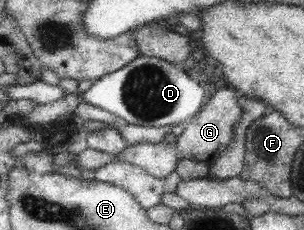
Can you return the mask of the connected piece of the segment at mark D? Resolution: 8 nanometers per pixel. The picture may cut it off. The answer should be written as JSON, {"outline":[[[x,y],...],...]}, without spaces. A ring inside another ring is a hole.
{"outline":[[[138,55],[131,63],[124,65],[116,72],[101,76],[86,91],[82,92],[84,103],[98,106],[117,118],[126,120],[128,124],[138,126],[171,126],[185,124],[192,118],[206,102],[202,80],[190,76],[184,68],[177,68],[177,64],[162,58]]]}

